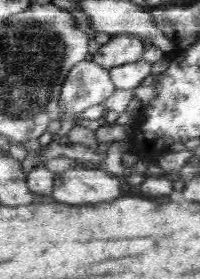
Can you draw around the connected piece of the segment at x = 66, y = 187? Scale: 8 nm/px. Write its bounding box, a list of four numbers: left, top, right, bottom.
[52,168,121,204]

